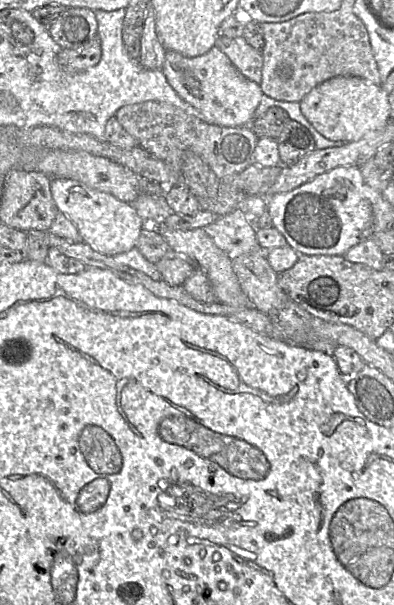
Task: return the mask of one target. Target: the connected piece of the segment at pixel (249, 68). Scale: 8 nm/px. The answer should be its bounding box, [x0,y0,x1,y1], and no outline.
[215,35,263,83]

